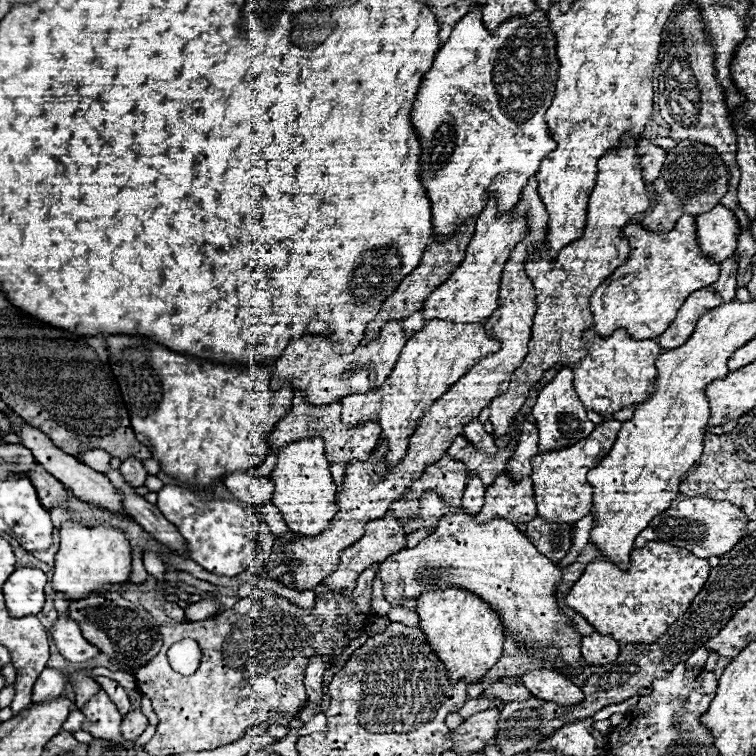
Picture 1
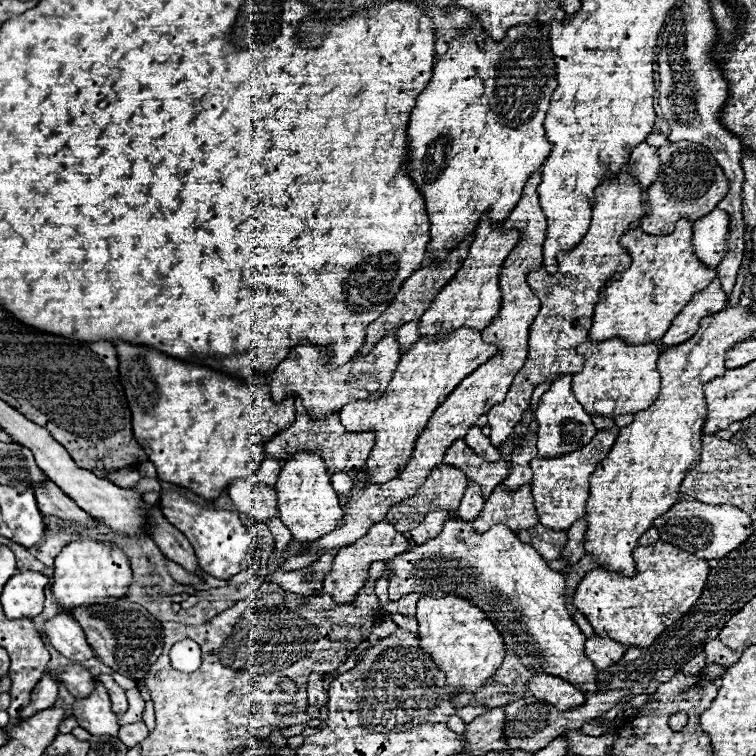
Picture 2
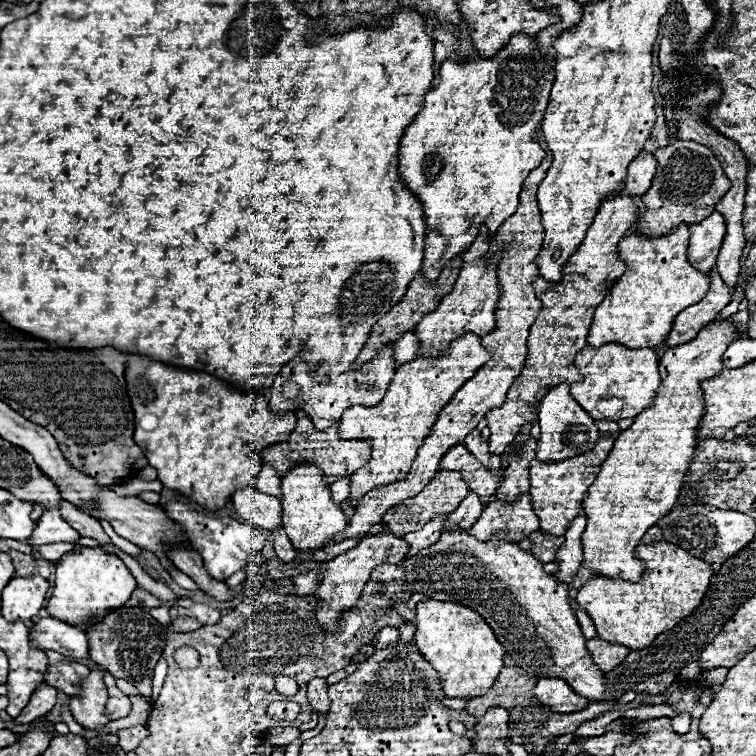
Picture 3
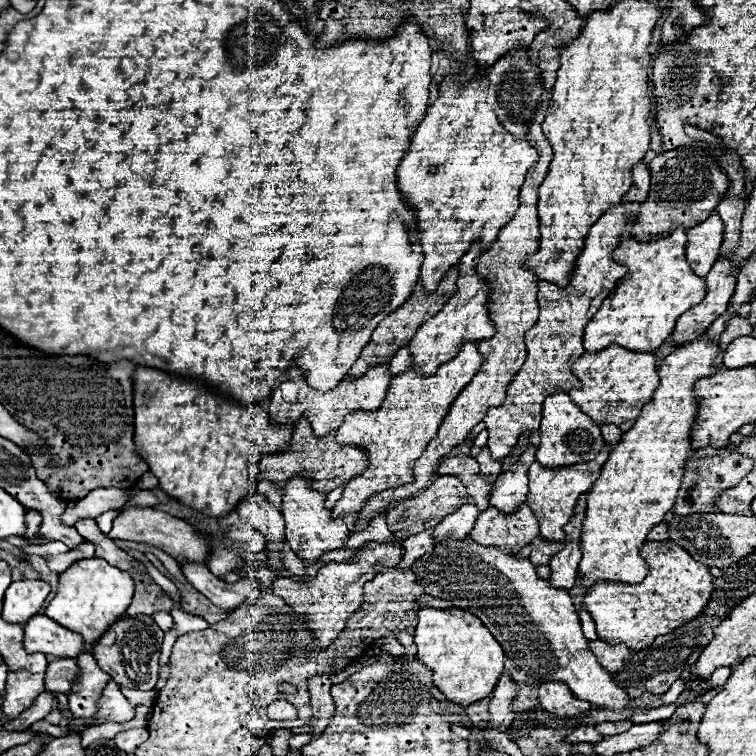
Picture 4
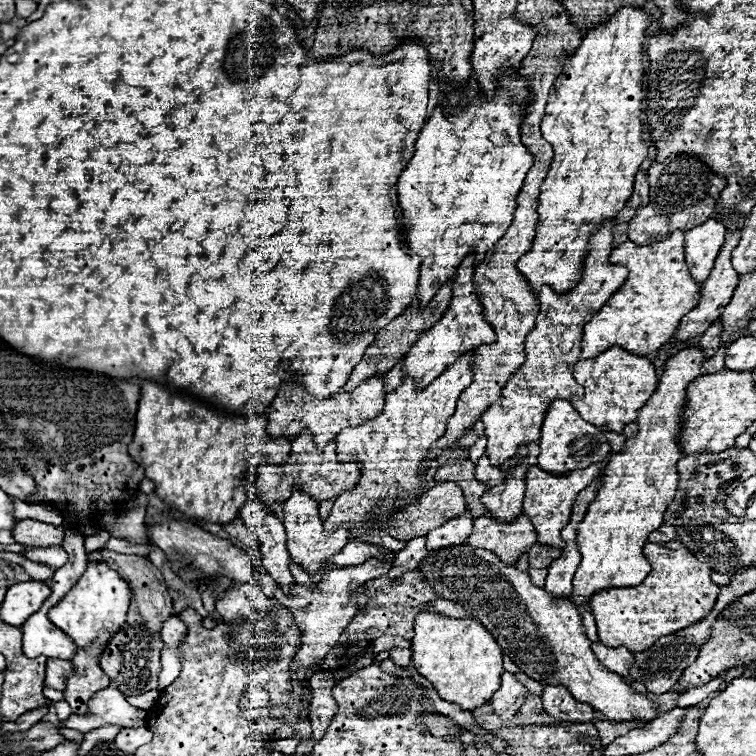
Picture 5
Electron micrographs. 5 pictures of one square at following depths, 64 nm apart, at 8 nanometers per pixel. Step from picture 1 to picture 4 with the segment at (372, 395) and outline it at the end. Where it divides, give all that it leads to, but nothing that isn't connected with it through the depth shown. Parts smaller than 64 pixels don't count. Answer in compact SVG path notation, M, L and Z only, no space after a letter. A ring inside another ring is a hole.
M468 342L460 348L460 354L450 362L442 364L434 376L422 376L414 370L406 370L396 376L388 388L388 394L376 412L352 412L346 416L344 424L336 430L336 440L340 444L352 444L356 448L364 448L368 456L366 470L350 480L344 488L344 494L332 508L334 516L348 516L352 512L360 512L366 500L376 492L384 492L388 488L398 488L412 482L414 462L424 454L424 448L430 444L434 436L438 436L440 424L452 406L452 400L462 392L464 386L472 380L472 376L482 366L484 358L478 354L476 344Z

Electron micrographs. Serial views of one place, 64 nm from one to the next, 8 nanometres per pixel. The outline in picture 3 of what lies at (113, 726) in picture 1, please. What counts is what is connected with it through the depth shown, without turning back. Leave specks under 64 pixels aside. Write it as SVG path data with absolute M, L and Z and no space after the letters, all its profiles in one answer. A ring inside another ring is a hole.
M90 668L90 674L80 680L82 692L70 698L70 710L76 722L84 728L104 728L110 718L104 714L106 708L106 684L104 670Z

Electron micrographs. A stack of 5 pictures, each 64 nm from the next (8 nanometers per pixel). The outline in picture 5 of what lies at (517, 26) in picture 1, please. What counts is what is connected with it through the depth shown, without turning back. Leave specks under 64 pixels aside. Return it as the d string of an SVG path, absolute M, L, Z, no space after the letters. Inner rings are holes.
M518 68L512 70L512 74L500 76L494 100L478 96L466 108L450 108L450 116L444 116L442 110L436 108L416 140L414 158L398 178L398 198L404 218L402 232L408 248L422 258L418 282L420 304L428 304L428 300L436 296L448 278L456 274L464 256L474 254L476 264L484 260L514 218L516 196L534 164L532 156L520 142L520 122L528 104L528 80L520 78L516 72Z

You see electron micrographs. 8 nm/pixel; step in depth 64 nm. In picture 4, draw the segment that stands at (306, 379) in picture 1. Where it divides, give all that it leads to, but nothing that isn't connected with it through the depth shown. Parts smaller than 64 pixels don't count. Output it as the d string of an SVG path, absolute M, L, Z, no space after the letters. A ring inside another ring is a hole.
M388 364L372 366L362 378L352 380L352 382L350 382L350 378L344 378L340 382L340 386L336 386L330 392L312 390L306 384L304 372L300 368L288 368L280 376L280 380L276 382L274 392L268 400L270 420L272 420L272 424L292 424L292 426L296 426L300 418L306 418L316 436L326 436L328 432L340 428L340 424L344 422L344 416L348 416L348 412L356 412L356 408L360 408L364 412L372 412L372 408L380 408L380 404L384 402L384 396L388 392L388 384L390 384Z

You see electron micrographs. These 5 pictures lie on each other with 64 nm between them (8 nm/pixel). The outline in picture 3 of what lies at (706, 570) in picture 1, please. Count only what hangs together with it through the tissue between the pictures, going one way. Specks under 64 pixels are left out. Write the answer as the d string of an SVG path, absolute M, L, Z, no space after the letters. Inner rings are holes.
M666 540L646 546L640 544L636 556L646 564L640 582L634 584L606 576L592 576L576 596L576 602L596 624L598 636L612 640L614 644L628 644L630 650L646 648L658 634L672 630L680 620L688 618L700 606L712 578L710 564Z

